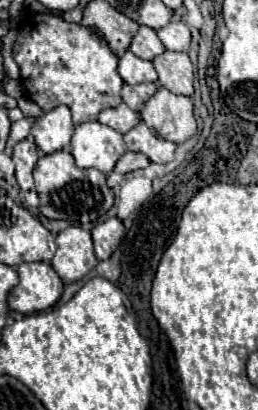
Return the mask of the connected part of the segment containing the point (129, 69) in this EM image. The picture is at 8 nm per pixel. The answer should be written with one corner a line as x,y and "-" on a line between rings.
130,50
118,62
118,74
126,84
142,84
142,82
156,82
158,74
152,62
134,56

